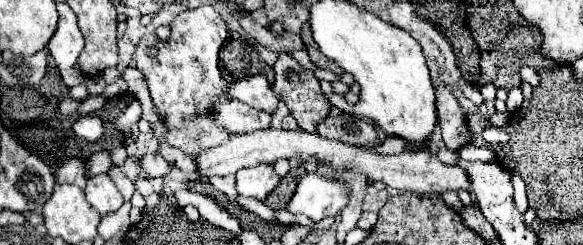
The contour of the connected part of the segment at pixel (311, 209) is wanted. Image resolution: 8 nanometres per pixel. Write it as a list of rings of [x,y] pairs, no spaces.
[[[307,173],[297,185],[295,195],[291,197],[287,211],[303,213],[313,221],[325,217],[335,217],[349,201],[349,191],[337,181],[323,179],[317,173]]]

